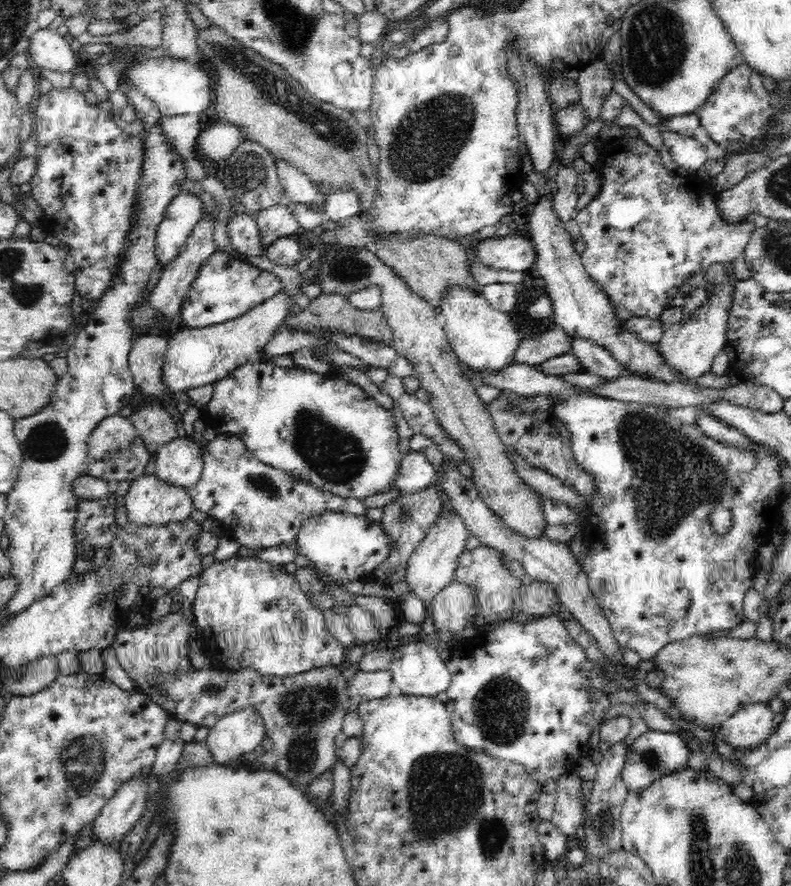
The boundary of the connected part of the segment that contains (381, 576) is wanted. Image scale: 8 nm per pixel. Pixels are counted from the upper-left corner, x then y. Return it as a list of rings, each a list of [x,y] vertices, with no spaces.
[[[430,486],[424,490],[415,492],[414,494],[401,493],[396,500],[386,504],[384,508],[384,516],[380,520],[380,524],[386,530],[386,535],[390,535],[390,539],[394,540],[394,548],[390,556],[381,562],[376,569],[364,581],[374,583],[383,589],[392,590],[394,584],[406,581],[406,566],[414,550],[420,545],[420,542],[426,537],[430,528],[436,524],[438,518],[441,517],[443,504],[438,495],[437,486]]]

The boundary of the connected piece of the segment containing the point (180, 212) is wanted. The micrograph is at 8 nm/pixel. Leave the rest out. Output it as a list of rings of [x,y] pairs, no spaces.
[[[184,191],[176,194],[164,208],[162,222],[156,228],[154,248],[163,269],[180,254],[204,210],[204,204],[197,195]]]

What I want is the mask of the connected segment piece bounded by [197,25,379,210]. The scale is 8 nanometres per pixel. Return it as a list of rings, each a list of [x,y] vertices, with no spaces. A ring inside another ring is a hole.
[[[218,26],[199,30],[197,44],[210,58],[210,70],[220,82],[214,91],[214,112],[222,122],[238,125],[246,140],[260,143],[298,168],[323,195],[352,186],[359,194],[361,210],[372,206],[379,168],[370,163],[366,131],[352,113],[311,98],[282,67],[242,46]]]

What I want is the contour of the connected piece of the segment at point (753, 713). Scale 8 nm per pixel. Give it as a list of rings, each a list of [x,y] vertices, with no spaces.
[[[750,702],[739,707],[722,722],[717,734],[734,750],[760,746],[774,732],[773,710],[766,702]]]

